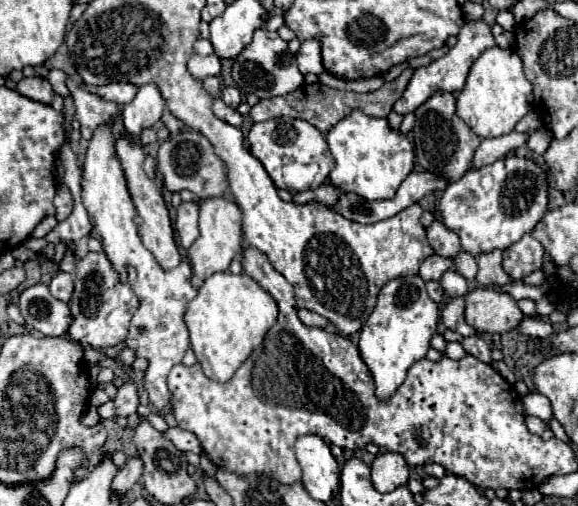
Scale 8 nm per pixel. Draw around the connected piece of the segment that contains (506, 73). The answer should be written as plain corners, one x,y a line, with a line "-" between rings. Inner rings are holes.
487,49
467,75
465,87
457,95
457,115
479,137
501,137
515,129
515,125
527,115
533,103
533,85
523,75
521,57
513,49

